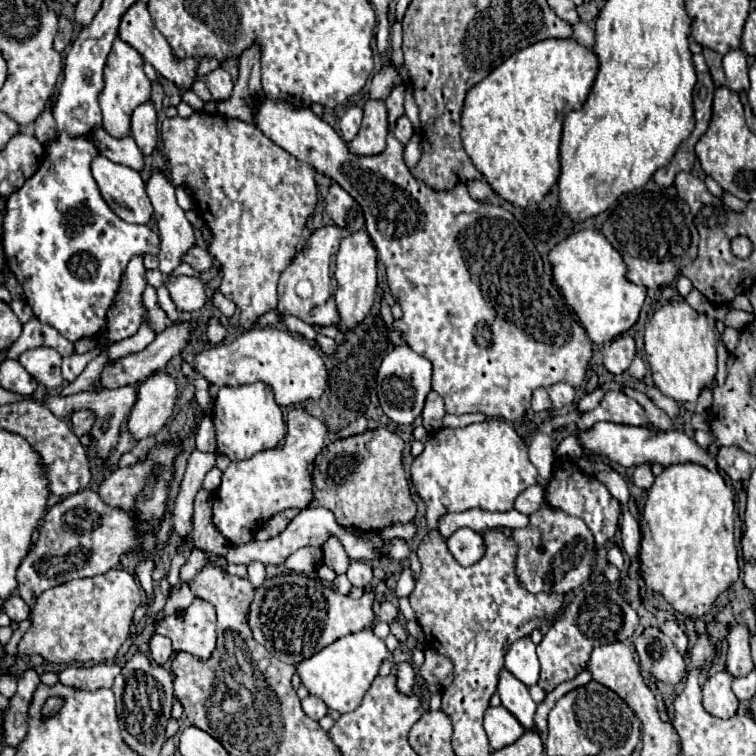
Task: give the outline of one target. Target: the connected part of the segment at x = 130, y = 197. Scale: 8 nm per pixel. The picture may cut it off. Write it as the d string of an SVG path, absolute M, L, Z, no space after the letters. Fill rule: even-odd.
M104 155L92 161L92 175L110 209L128 223L146 225L152 217L152 203L138 171L112 163Z

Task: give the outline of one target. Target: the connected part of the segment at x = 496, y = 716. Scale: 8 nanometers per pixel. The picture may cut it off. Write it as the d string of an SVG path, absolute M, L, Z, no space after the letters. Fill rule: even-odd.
M488 707L486 709L484 729L486 729L486 735L488 735L492 749L508 747L524 733L524 727L504 707Z

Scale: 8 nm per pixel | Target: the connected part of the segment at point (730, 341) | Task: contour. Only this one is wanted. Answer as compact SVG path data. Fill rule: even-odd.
M728 327L724 329L724 333L722 333L722 341L724 341L724 345L726 345L728 351L732 351L732 349L736 347L738 339L740 339L740 329L728 329Z

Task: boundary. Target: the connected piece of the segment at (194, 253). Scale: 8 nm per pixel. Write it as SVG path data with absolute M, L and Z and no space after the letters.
M196 245L192 251L186 253L184 261L190 263L190 265L192 265L196 271L200 271L200 273L206 273L206 271L212 269L212 255L210 255L204 247L198 247L198 245Z

